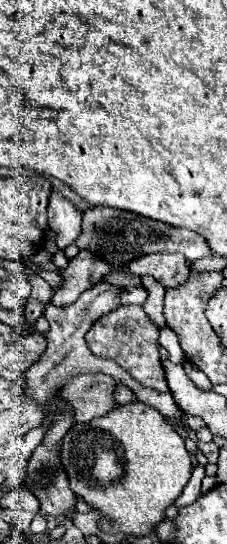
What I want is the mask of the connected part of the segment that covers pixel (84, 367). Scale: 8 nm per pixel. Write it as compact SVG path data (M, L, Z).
M98 282L94 288L88 288L86 292L82 292L80 298L74 304L70 304L70 306L62 306L60 308L60 306L54 306L54 304L46 304L44 316L46 316L46 320L50 324L48 348L46 348L44 356L26 372L26 380L22 382L22 394L44 410L52 402L52 396L56 396L56 388L60 388L60 380L68 380L68 376L76 376L76 374L82 374L82 372L94 372L94 374L102 372L102 374L112 376L114 380L124 382L136 394L138 400L144 400L146 404L152 404L166 418L182 418L182 410L178 408L178 404L174 402L170 392L162 392L160 394L160 392L152 392L152 390L140 386L136 380L130 380L128 372L124 372L114 360L94 356L90 352L90 348L86 346L84 336L86 336L88 328L92 326L92 322L98 320L100 316L108 314L118 304L120 304L118 288L112 288L112 286L102 284L102 282Z

